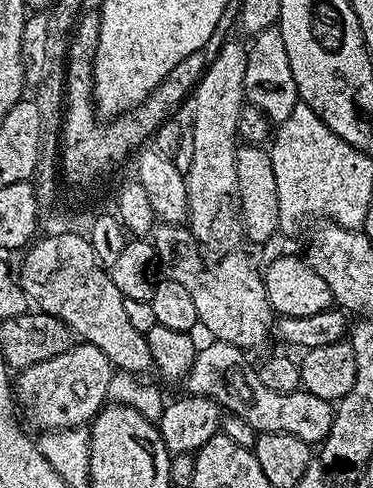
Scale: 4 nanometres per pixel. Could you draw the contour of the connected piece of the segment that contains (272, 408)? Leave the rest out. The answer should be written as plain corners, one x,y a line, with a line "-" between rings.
209,341
197,352
188,375
183,380
184,390
190,395
202,395
214,399
226,412
243,417
256,433
287,433
299,437
299,441
319,445
327,437
333,420
334,408
330,400
315,397
304,389
291,393
279,393
267,389
259,381
256,370
247,360
246,352
230,343

